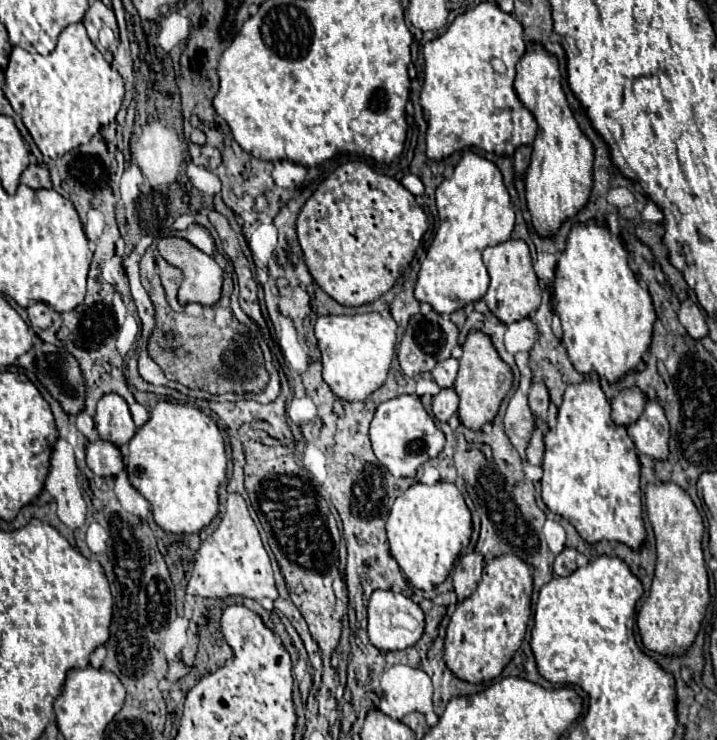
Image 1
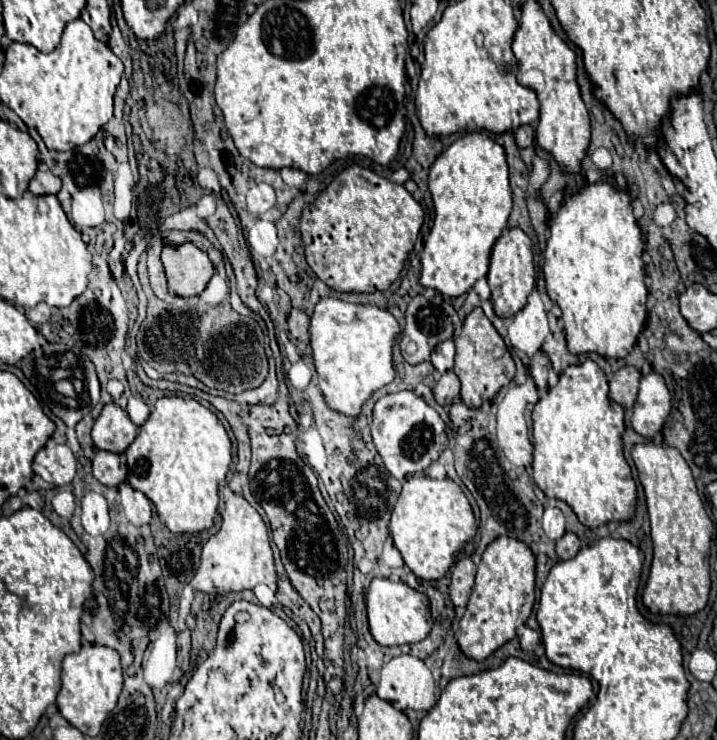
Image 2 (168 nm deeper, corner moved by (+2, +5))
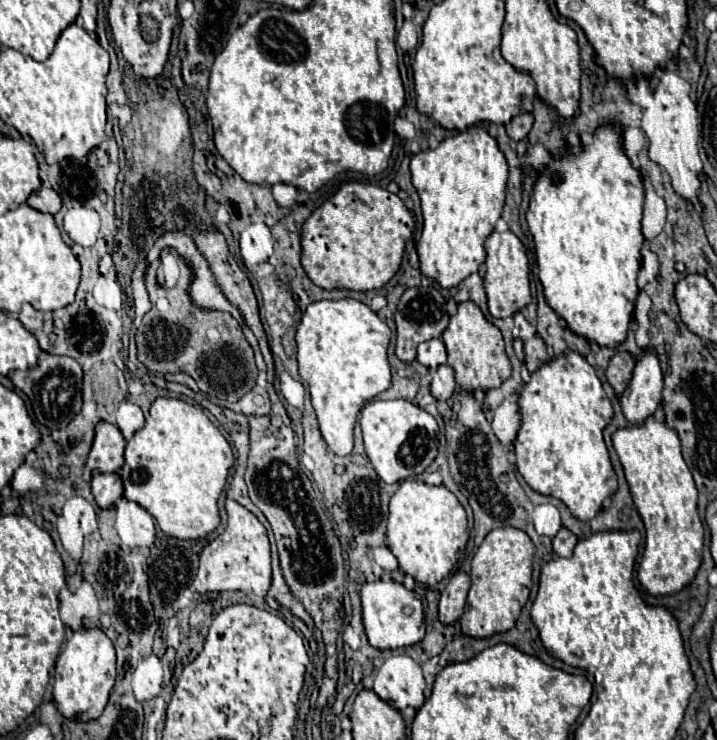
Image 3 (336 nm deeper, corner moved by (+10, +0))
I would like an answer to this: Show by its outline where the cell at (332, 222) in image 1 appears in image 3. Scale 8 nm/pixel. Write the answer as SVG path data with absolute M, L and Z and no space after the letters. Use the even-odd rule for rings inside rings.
M347 182L325 200L301 226L301 264L307 276L325 290L379 290L399 270L407 241L412 239L415 222L397 194L369 182Z

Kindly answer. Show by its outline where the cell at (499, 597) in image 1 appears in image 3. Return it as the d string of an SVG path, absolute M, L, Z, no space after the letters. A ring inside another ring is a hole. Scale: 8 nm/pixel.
M497 528L491 530L471 560L471 590L467 606L461 616L461 632L471 638L491 638L515 626L521 608L529 600L531 570L533 570L533 542L523 530Z

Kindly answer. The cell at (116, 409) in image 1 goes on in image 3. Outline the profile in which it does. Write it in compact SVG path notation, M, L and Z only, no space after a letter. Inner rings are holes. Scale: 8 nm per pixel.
M99 422L95 426L93 446L87 458L87 468L93 472L117 472L123 466L125 438L111 422Z

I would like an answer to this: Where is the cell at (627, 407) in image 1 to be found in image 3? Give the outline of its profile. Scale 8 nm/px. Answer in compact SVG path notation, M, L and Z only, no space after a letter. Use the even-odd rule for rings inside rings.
M617 352L611 358L609 368L605 370L605 378L617 396L625 392L625 386L629 386L629 378L633 376L633 366L635 358L629 352Z

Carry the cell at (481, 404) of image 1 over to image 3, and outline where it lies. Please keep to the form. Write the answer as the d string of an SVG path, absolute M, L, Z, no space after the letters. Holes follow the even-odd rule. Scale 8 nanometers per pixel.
M471 300L459 304L457 314L449 320L449 326L441 338L449 354L447 364L455 370L455 382L461 386L461 390L487 392L491 388L499 388L503 380L511 376L511 364L505 354L501 332L483 316L483 312Z

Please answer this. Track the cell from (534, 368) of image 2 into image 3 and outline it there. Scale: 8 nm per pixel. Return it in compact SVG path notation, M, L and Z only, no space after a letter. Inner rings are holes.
M539 336L525 342L525 366L531 374L545 364L545 358L547 358L547 350Z

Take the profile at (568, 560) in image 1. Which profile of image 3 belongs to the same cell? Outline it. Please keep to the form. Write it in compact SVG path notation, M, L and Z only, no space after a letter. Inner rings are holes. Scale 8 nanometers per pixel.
M561 528L553 538L553 552L557 556L569 556L573 554L573 546L577 546L577 536L567 528Z

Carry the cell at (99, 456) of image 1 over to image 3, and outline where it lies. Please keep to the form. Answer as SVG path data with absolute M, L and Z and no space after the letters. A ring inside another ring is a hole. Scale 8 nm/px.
M105 472L93 474L91 492L101 508L111 508L115 500L123 496L123 484L119 474L105 474Z

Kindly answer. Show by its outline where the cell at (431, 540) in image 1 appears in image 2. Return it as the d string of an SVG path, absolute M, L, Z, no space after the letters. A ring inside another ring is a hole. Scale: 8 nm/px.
M411 475L403 483L403 489L395 503L389 531L395 547L403 555L405 565L419 579L429 581L441 579L449 571L449 567L455 563L455 555L461 545L475 537L477 523L465 493L455 481L439 481L427 475Z

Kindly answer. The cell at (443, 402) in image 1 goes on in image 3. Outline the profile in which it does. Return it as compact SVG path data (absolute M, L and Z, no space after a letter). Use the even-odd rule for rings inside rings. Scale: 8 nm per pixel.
M443 364L433 372L431 380L431 394L437 400L447 400L455 390L455 378L453 378L453 368Z

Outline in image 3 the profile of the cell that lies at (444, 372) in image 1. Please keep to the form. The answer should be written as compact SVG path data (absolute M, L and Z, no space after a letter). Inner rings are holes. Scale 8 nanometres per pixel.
M441 338L427 340L417 346L417 360L427 366L429 370L435 370L441 364L447 364L447 354L445 354L445 344Z

